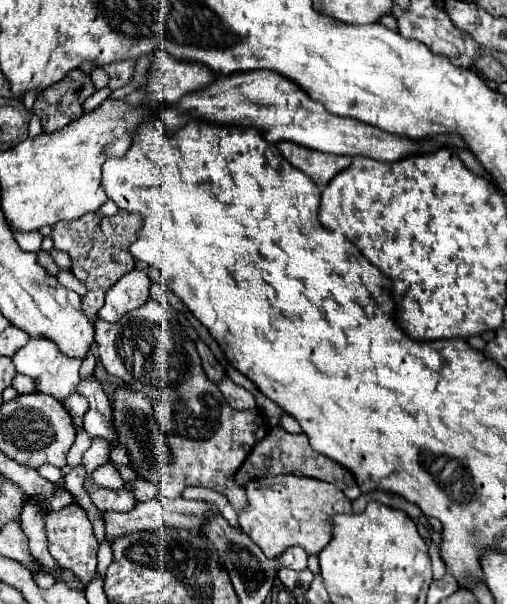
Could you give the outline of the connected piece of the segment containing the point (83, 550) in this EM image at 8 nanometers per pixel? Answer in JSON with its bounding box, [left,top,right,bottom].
[46,504,98,584]

